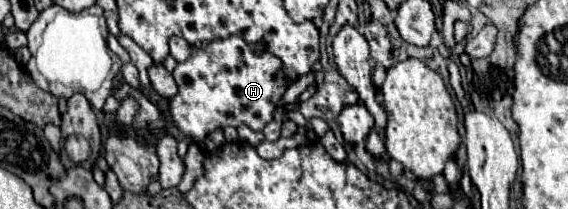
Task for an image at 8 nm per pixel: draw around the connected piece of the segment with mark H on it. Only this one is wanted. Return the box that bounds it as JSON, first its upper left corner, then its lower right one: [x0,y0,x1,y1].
[167,35,293,141]

